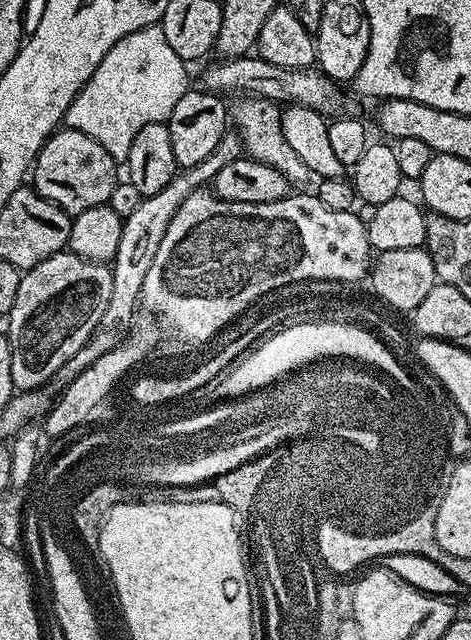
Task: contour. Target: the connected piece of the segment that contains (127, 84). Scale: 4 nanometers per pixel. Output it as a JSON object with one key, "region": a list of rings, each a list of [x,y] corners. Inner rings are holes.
{"region":[[[158,24],[130,32],[120,38],[120,42],[116,42],[116,46],[108,50],[108,54],[104,54],[90,81],[78,91],[77,98],[66,111],[65,127],[80,130],[88,134],[88,138],[96,138],[96,142],[100,142],[100,146],[104,146],[104,150],[112,154],[115,162],[124,162],[128,158],[132,138],[136,138],[136,134],[140,134],[144,126],[169,121],[172,110],[176,110],[176,102],[180,102],[180,98],[184,98],[191,87],[190,80],[186,77],[186,68],[187,61],[182,60],[180,54],[172,50],[172,46],[168,46],[168,38],[164,38],[164,30]]]}

